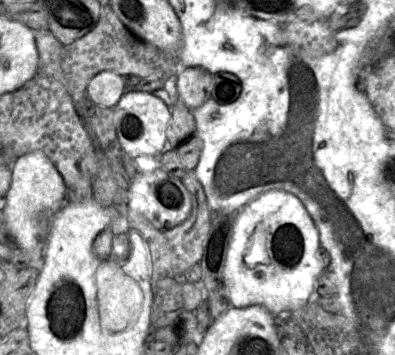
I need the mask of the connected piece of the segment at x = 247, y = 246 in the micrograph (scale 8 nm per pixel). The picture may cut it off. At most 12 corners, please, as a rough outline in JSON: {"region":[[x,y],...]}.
{"region":[[296,196],[239,211],[223,272],[230,306],[303,307],[326,270]]}

